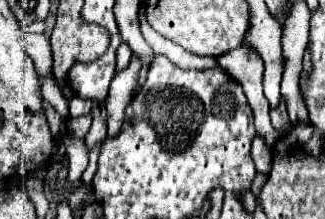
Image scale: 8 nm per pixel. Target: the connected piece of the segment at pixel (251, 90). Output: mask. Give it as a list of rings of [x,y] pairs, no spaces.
[[[241,45],[241,49],[221,55],[217,61],[227,69],[227,73],[231,73],[231,77],[241,79],[239,83],[243,85],[243,91],[255,115],[255,129],[259,135],[265,137],[267,145],[273,147],[273,141],[277,139],[279,133],[271,127],[269,121],[269,103],[263,95],[263,85],[261,85],[263,61],[259,51],[251,45]]]

